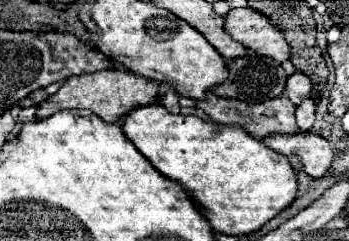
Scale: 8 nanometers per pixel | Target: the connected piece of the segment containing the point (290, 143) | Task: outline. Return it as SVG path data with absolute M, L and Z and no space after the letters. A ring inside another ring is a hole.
M297 132L297 134L273 134L267 136L265 146L275 152L285 154L293 168L309 174L311 178L321 178L329 172L333 162L333 150L329 142L313 132Z

